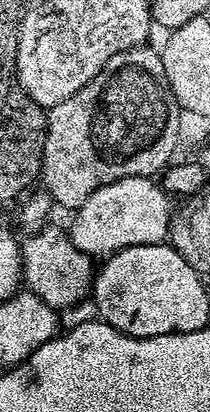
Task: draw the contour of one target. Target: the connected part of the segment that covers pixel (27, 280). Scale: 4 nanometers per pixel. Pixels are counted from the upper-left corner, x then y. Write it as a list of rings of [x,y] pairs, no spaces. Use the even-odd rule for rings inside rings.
[[[41,228],[37,237],[23,238],[22,281],[27,288],[57,311],[77,305],[89,296],[94,280],[93,258],[83,253],[67,232]]]

